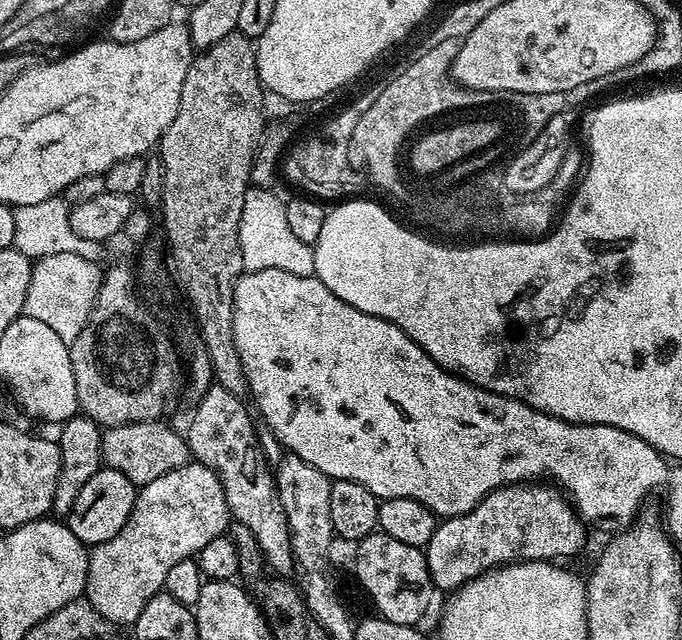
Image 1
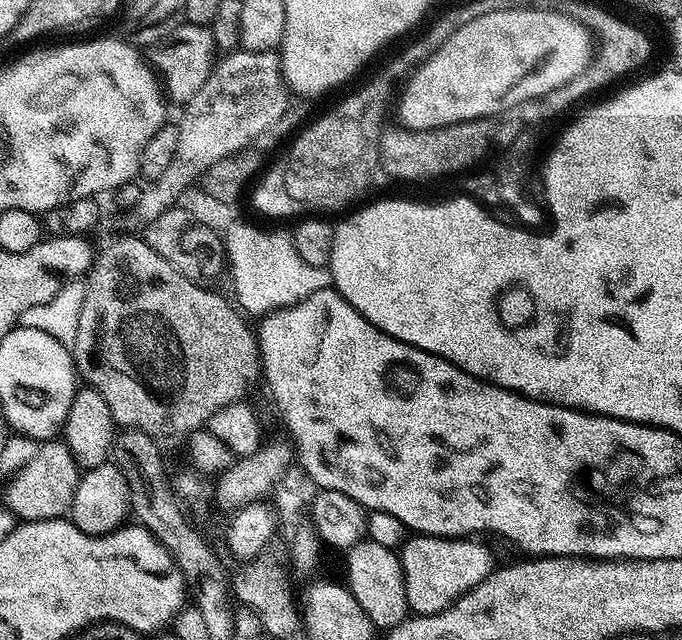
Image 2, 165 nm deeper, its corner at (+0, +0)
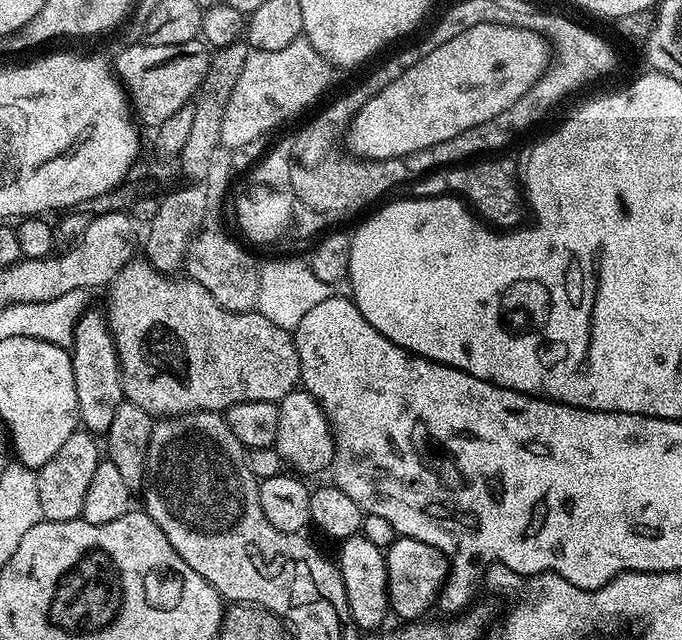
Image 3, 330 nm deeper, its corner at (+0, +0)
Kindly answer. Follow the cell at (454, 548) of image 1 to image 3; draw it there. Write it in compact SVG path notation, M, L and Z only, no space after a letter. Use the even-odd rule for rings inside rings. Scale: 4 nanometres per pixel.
M397 536L384 553L386 578L388 579L388 606L393 617L401 616L401 621L416 622L428 607L440 599L440 592L448 578L449 562L434 546L418 542L418 538Z

